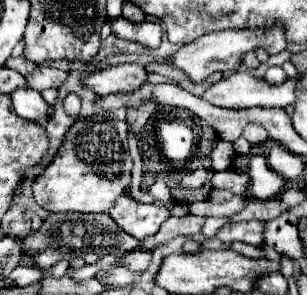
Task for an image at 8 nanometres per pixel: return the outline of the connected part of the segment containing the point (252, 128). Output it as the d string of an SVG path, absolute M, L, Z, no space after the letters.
M252 122L252 124L246 124L244 128L244 138L254 146L254 144L264 144L268 140L268 132L264 126Z

